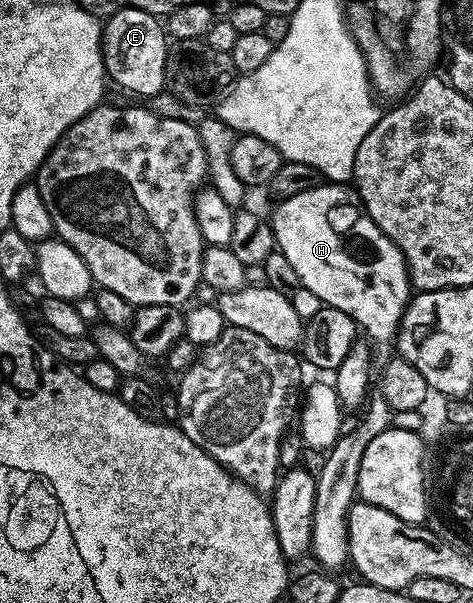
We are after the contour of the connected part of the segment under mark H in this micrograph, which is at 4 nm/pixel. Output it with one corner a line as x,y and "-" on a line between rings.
323,183
315,189
304,191
303,194
292,195
291,198
279,200
276,206
278,206
278,210
275,211
274,217
272,216
276,249
277,252
284,255
284,259
288,259
288,263
292,263
292,268
296,270
296,275
300,275
302,288
314,292
321,299
323,306
344,311
344,315
348,315
353,319
358,324
359,330
376,346
376,357
377,359
379,357
379,362
385,363
389,361
392,356
392,346
395,344
398,335
398,324
402,321
402,316
406,311
407,305
410,304
412,296
410,272
406,269
406,260
402,252
396,247
396,243
392,243
392,239
388,239
384,235
384,231
380,231
380,227
376,227
376,223
367,215
366,208
359,201
357,192
342,183

